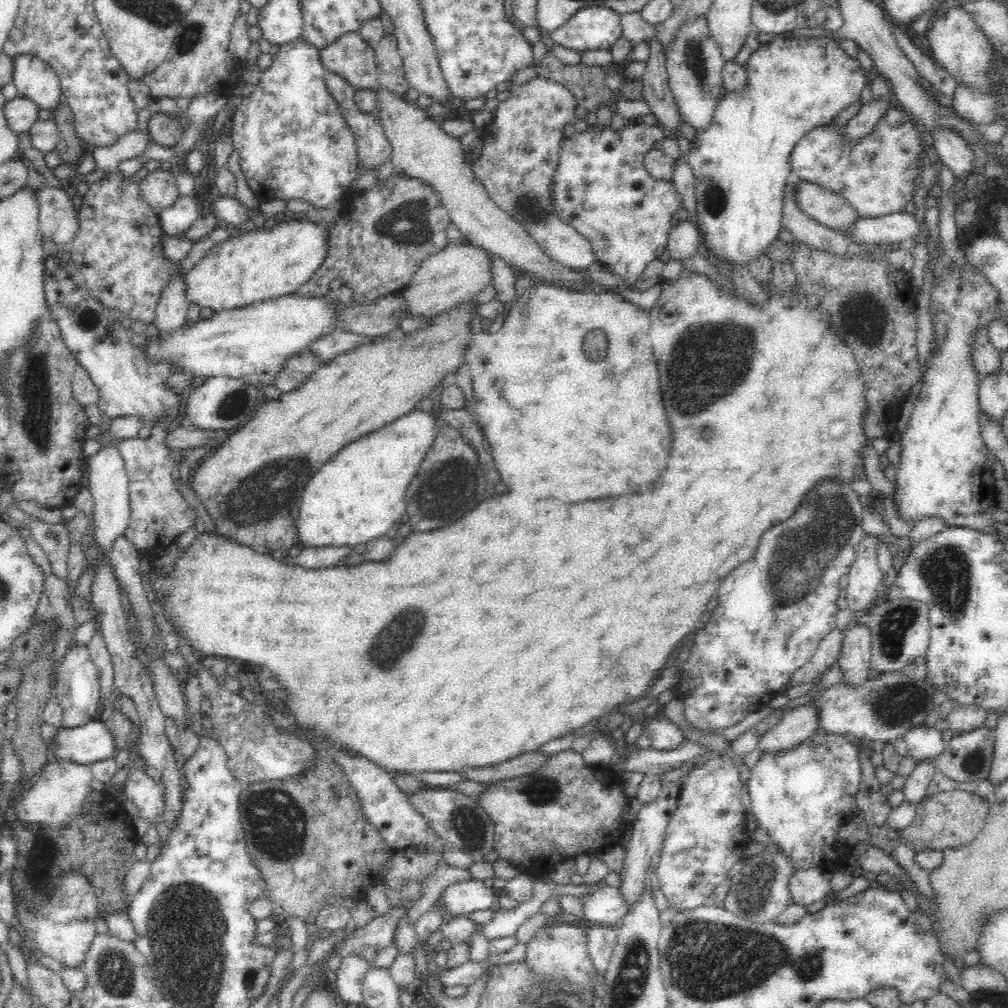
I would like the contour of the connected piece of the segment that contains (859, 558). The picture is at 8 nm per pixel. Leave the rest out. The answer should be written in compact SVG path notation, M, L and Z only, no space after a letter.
M865 533L847 574L846 608L857 615L865 613L875 603L876 592L885 577L877 561L878 544L881 540L878 536Z

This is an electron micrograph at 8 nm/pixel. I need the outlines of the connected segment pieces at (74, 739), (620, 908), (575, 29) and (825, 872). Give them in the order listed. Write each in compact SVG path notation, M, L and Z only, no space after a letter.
M98 719L79 728L62 729L56 740L56 749L52 746L50 752L52 760L88 765L116 758L120 752L117 742L107 724Z
M600 883L584 899L584 918L601 927L617 929L630 907L628 899L618 889Z
M586 7L574 13L561 28L550 33L550 38L558 46L578 52L590 50L610 50L616 40L623 36L621 14L610 7Z
M822 866L796 869L787 884L792 902L806 907L826 898L832 892L830 879L833 873L834 869Z

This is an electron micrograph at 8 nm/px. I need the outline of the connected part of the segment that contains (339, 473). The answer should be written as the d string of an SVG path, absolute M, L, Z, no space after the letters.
M412 409L383 427L345 444L312 473L308 477L310 480L303 486L296 518L300 542L305 547L354 545L361 549L368 541L385 536L394 522L406 512L406 491L425 459L426 452L438 438L438 426L434 410Z

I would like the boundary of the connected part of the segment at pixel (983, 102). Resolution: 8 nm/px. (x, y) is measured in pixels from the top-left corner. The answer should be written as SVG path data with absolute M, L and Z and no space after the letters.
M958 85L951 100L956 113L970 122L978 124L994 122L993 102L995 98L991 94L982 94Z

